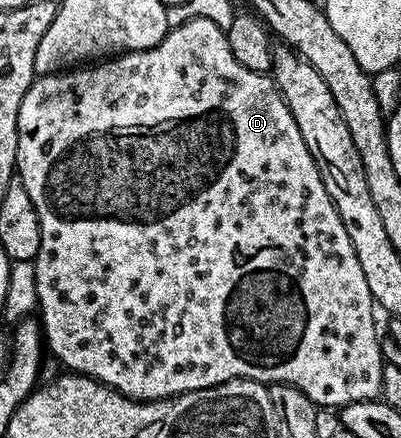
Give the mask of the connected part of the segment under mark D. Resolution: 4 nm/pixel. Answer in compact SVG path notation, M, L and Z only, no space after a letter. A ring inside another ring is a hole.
M204 19L186 20L185 23L171 28L158 45L145 51L130 51L127 55L117 55L110 59L93 62L91 65L81 65L75 69L61 71L55 75L37 75L30 89L26 89L26 97L22 97L22 105L18 105L18 149L16 150L16 171L22 185L26 185L26 193L30 193L30 201L34 201L34 209L38 209L38 221L42 225L42 245L38 245L35 257L38 317L42 322L42 333L46 338L49 352L56 354L60 363L65 363L69 372L77 375L89 375L115 391L121 391L126 397L147 401L150 399L168 399L172 395L181 395L187 391L197 391L225 383L231 379L252 379L255 383L271 385L288 383L296 387L317 408L331 407L339 409L351 403L366 403L375 400L382 385L382 369L384 354L380 351L381 336L376 335L376 315L374 300L370 293L370 285L366 285L366 276L362 273L362 265L358 261L358 253L354 253L354 245L350 245L350 236L346 233L346 225L342 225L342 217L338 217L338 209L326 193L326 185L322 181L322 173L299 132L298 125L287 107L287 101L276 88L276 80L271 74L262 71L251 71L232 53L228 33Z

